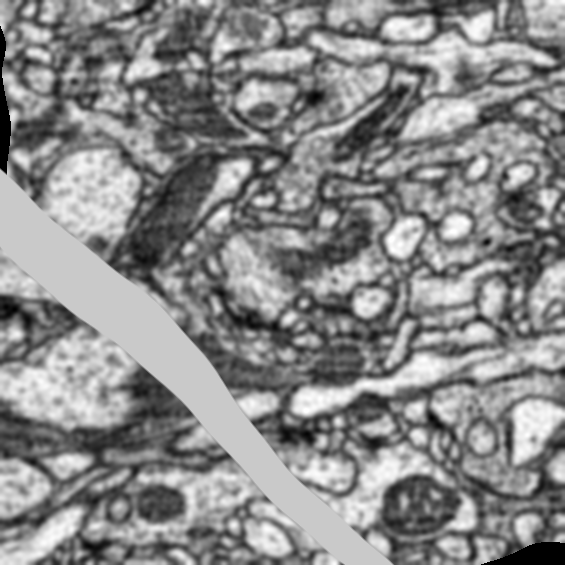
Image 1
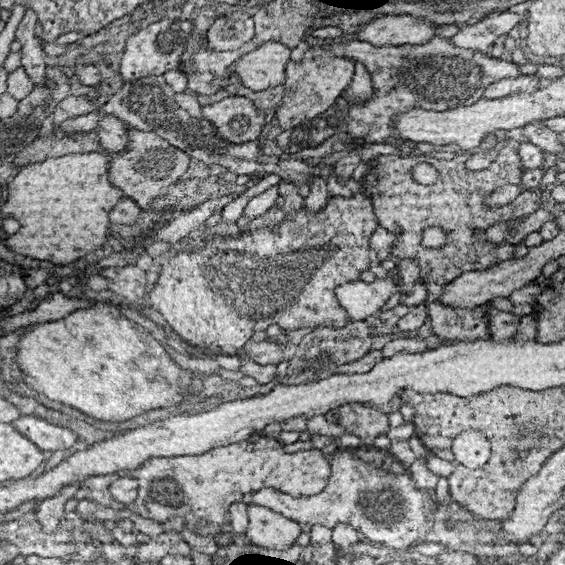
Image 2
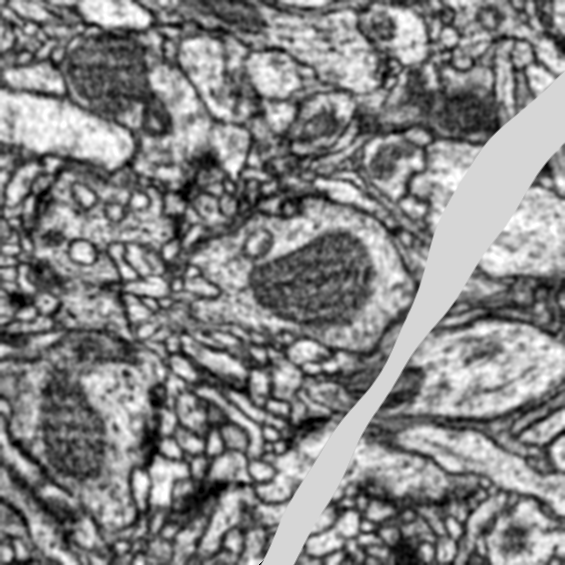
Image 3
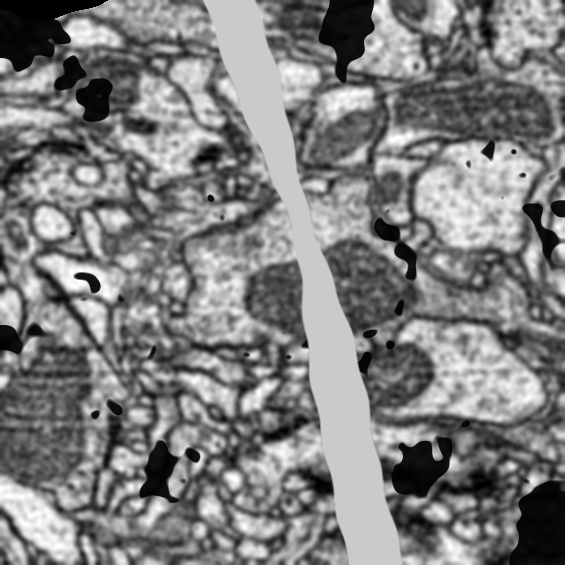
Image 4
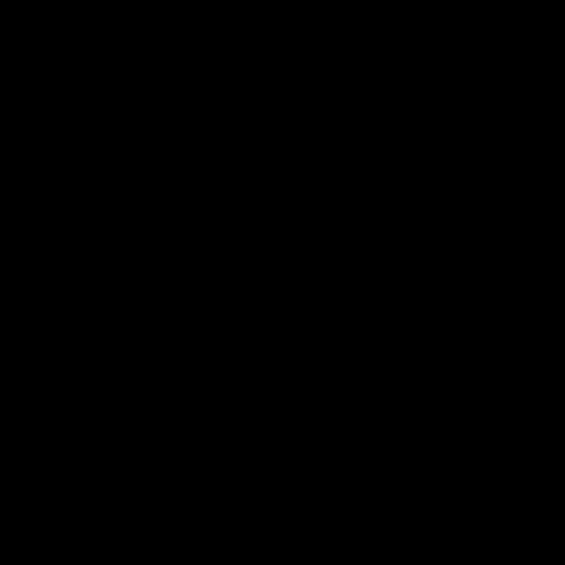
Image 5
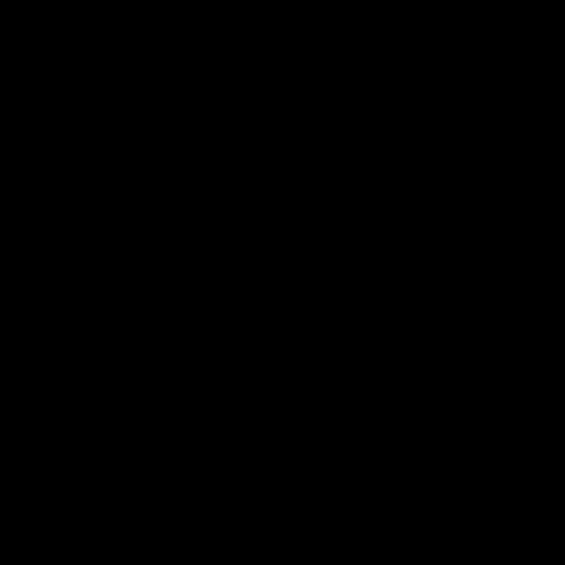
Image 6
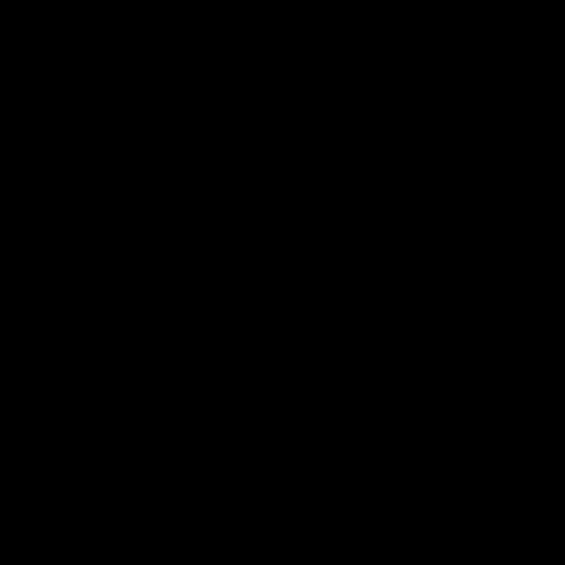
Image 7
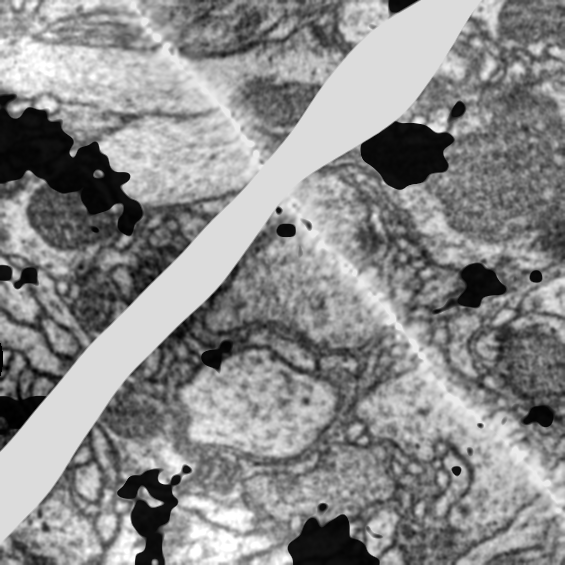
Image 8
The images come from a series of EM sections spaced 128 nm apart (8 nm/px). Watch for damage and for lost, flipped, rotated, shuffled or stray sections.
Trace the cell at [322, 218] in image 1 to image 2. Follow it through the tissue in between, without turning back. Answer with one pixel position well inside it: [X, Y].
[319, 194]

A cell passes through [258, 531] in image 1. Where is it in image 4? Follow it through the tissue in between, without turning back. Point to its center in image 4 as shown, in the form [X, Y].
[249, 549]

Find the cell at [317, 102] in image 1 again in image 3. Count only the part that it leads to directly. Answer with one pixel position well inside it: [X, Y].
[203, 59]

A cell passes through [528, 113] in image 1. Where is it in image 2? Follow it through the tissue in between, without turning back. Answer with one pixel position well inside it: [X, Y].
[538, 135]

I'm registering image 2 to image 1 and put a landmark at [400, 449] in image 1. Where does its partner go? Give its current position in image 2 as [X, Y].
[375, 450]

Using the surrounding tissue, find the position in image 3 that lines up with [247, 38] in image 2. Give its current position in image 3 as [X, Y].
[309, 39]

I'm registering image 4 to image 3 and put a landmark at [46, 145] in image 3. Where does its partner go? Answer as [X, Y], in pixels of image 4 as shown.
[31, 129]

